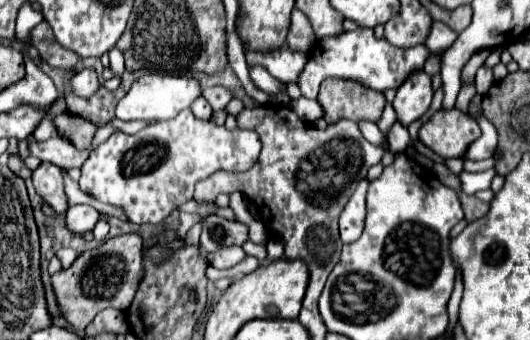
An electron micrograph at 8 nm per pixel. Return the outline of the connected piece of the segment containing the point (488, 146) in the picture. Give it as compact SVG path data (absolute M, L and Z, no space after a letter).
M482 117L482 135L466 147L464 159L488 159L494 155L496 143L498 143L498 137L496 137L494 125Z

